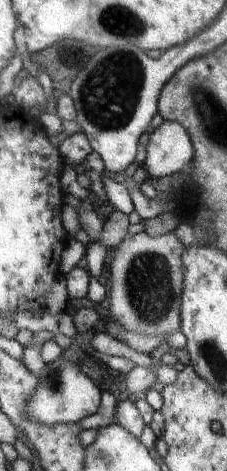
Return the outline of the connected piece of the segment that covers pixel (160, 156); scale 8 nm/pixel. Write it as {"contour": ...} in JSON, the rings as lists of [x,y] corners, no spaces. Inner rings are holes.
{"contour":[[[164,120],[158,128],[151,131],[146,145],[147,153],[143,166],[147,171],[148,181],[180,172],[193,162],[192,138],[178,122]]]}

